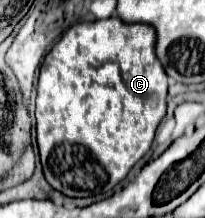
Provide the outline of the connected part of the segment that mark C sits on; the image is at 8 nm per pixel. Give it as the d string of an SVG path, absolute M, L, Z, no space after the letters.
M111 16L105 20L95 20L95 22L81 22L81 24L71 26L61 36L61 40L51 48L51 52L45 56L45 60L41 64L39 82L37 82L37 106L35 106L37 144L39 144L43 174L45 174L47 182L65 196L85 198L85 196L97 196L97 194L111 192L151 148L155 130L157 130L161 118L165 116L165 96L167 96L167 74L155 56L155 28L151 28L149 24L127 24L117 16Z

